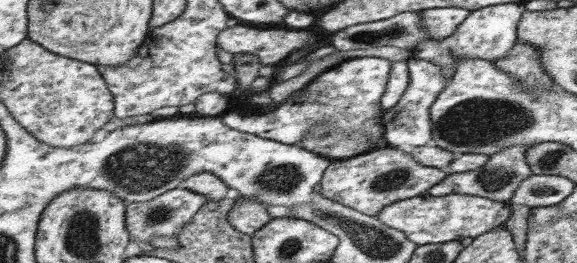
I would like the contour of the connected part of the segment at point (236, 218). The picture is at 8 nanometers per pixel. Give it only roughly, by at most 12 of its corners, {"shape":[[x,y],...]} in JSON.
{"shape":[[236,196],[227,218],[250,236],[272,219],[258,199]]}

